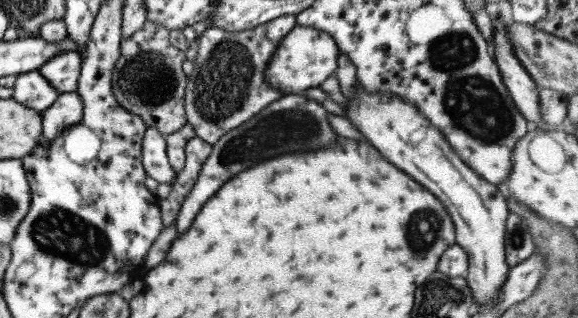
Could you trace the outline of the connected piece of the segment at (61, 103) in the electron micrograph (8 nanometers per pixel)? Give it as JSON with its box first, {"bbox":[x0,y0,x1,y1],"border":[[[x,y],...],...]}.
{"bbox":[39,92,83,142],"border":[[[64,92],[54,99],[53,104],[42,111],[42,137],[39,142],[50,142],[68,126],[78,125],[83,112],[82,98],[76,92]]]}

